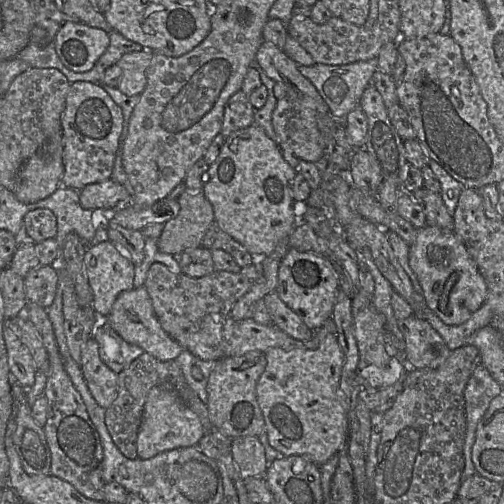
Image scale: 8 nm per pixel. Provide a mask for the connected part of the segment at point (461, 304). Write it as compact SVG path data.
M426 225L409 245L409 265L423 291L427 307L447 325L468 321L486 302L487 284L464 243L454 231Z

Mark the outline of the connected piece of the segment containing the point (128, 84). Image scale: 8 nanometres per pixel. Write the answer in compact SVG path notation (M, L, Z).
M143 49L125 54L117 64L122 69L118 88L127 96L139 95L147 84L147 70L151 64L153 52Z

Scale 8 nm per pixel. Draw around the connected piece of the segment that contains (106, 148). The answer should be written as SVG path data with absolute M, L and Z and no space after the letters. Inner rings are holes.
M79 81L71 84L61 122L64 164L62 186L81 191L86 185L111 179L123 123L121 107L101 83Z

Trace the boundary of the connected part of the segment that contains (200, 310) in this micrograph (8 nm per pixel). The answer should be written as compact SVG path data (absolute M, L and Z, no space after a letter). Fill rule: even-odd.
M154 263L149 268L144 283L159 323L165 332L183 348L187 339L198 331L203 318L209 314L230 315L235 303L251 288L259 278L254 264L242 267L236 273L214 271L211 274L191 278L183 273L174 274L161 263Z

